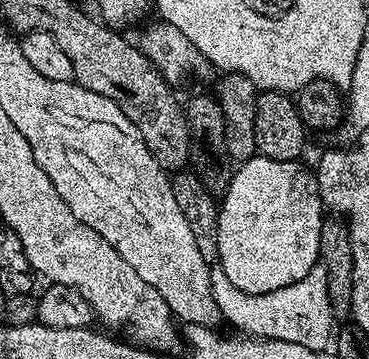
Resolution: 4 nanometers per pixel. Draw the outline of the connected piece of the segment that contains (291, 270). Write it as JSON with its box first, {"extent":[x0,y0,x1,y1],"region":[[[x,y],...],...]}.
{"extent":[216,155,324,293],"region":[[[261,155],[252,156],[241,162],[233,170],[233,177],[221,198],[218,211],[218,255],[216,261],[217,264],[224,267],[224,275],[228,275],[228,283],[232,283],[232,287],[236,287],[245,293],[267,293],[268,291],[276,291],[280,287],[288,287],[292,283],[304,279],[308,275],[308,271],[312,271],[312,267],[319,264],[318,248],[320,247],[320,231],[324,220],[322,212],[324,213],[324,206],[322,198],[318,196],[318,183],[315,174],[311,170],[309,173],[302,166],[302,163],[298,161],[277,161]]]}

